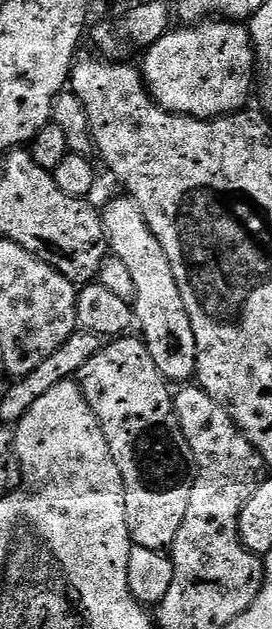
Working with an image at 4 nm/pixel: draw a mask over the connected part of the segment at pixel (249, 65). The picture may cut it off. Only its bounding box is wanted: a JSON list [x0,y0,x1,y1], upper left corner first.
[140,17,256,119]

